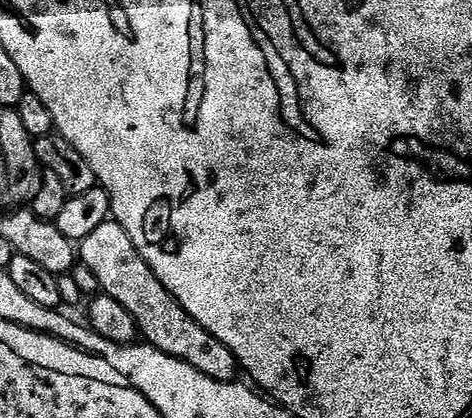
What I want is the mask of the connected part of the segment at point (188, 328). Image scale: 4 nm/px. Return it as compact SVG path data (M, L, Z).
M107 221L81 239L80 263L92 269L104 294L120 301L120 305L132 313L139 336L151 347L160 349L163 356L184 361L192 365L192 369L200 369L200 373L212 377L212 381L232 383L239 378L238 358L175 301L170 290L146 264L136 245L132 245L132 237L128 237L121 225Z

